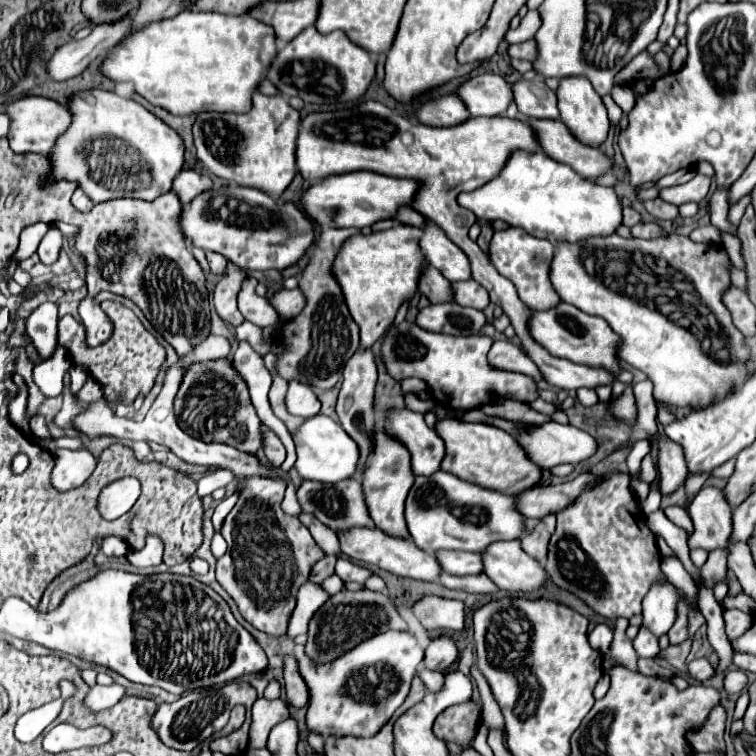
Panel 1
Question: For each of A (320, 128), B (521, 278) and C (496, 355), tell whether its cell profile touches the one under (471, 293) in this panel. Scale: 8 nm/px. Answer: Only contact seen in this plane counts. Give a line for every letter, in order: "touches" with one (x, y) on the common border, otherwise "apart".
A: touches (483, 288)
B: apart
C: apart

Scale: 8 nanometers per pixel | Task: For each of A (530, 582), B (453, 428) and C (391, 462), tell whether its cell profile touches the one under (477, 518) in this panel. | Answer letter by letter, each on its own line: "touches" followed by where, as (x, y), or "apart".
A: touches (498, 540)
B: touches (475, 483)
C: touches (404, 508)

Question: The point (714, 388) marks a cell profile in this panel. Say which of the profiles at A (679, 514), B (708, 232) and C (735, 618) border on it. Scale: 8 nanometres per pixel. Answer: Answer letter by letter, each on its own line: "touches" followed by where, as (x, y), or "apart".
A: apart
B: touches (703, 242)
C: apart

